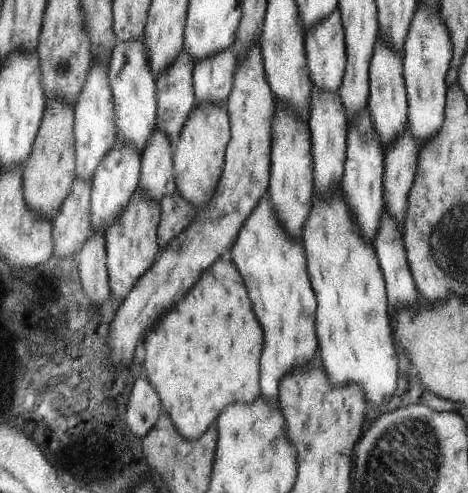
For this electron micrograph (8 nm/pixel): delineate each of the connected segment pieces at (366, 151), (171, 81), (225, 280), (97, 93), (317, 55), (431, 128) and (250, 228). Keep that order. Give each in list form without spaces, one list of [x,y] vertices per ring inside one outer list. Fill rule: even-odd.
[[[364,109],[358,117],[352,118],[352,126],[348,128],[348,154],[342,178],[342,192],[348,200],[348,206],[355,212],[356,222],[364,232],[364,238],[372,242],[380,228],[380,218],[384,214],[383,172],[385,169],[384,147],[378,132],[374,130],[372,116]]]
[[[182,52],[174,64],[158,75],[158,124],[172,143],[183,132],[183,126],[197,104],[194,68],[192,54]]]
[[[222,260],[216,262],[216,266],[212,266],[212,270],[208,270],[208,274],[204,274],[204,278],[200,278],[200,286],[196,286],[196,290],[192,290],[192,294],[188,294],[188,298],[184,298],[184,302],[180,302],[180,306],[176,306],[176,310],[170,310],[168,316],[164,316],[160,320],[160,324],[148,334],[148,338],[144,342],[144,350],[146,350],[144,370],[146,370],[148,382],[152,384],[152,388],[156,388],[164,412],[172,418],[172,422],[176,422],[176,430],[180,430],[180,434],[190,442],[202,437],[207,432],[208,426],[212,422],[216,422],[216,418],[220,416],[220,412],[228,404],[234,404],[234,402],[248,402],[250,404],[250,402],[254,402],[258,398],[258,358],[262,352],[262,328],[260,328],[260,324],[252,312],[244,282],[242,282],[236,266],[230,262],[222,262]]]
[[[95,58],[95,64],[91,65],[90,76],[84,85],[82,96],[74,102],[75,111],[75,148],[76,148],[76,170],[75,176],[78,180],[91,182],[95,176],[98,164],[106,158],[106,154],[114,146],[114,138],[117,134],[117,115],[115,98],[109,78],[109,62],[100,62]]]
[[[337,8],[330,17],[322,22],[316,22],[314,28],[306,32],[306,50],[308,71],[314,88],[334,94],[342,88],[343,78],[347,72],[346,31],[343,28],[343,16]]]
[[[419,1],[418,12],[411,22],[411,30],[403,46],[403,70],[406,79],[408,110],[408,126],[412,136],[421,146],[439,133],[444,122],[444,102],[446,96],[446,76],[452,62],[452,40],[450,32],[440,16],[439,6]]]
[[[268,194],[259,202],[256,214],[248,218],[248,226],[244,226],[244,234],[240,234],[238,242],[232,248],[232,260],[240,266],[240,274],[244,274],[244,282],[248,282],[248,290],[252,290],[252,302],[256,302],[256,314],[260,314],[260,322],[264,322],[264,338],[268,338],[268,346],[264,346],[264,358],[260,358],[260,366],[264,366],[264,378],[260,378],[260,386],[264,386],[264,398],[268,402],[278,402],[278,386],[284,374],[308,366],[316,352],[316,332],[314,332],[314,312],[316,298],[310,288],[308,272],[306,272],[306,256],[302,244],[286,236],[280,228],[279,216],[276,215],[275,203]]]

